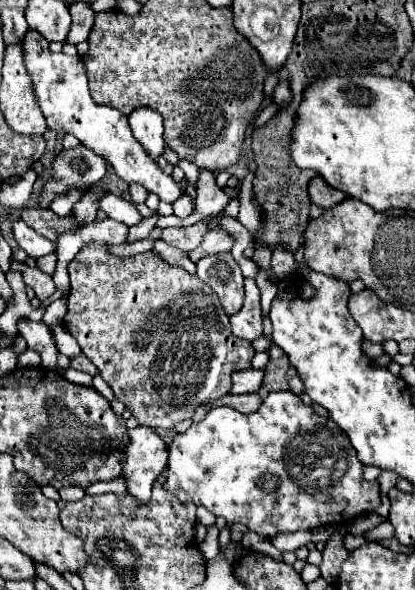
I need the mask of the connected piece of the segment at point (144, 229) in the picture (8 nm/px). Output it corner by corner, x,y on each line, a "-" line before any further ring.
158,212
154,213
154,216
150,218
143,218
139,224
129,228
128,242
135,242
146,238
150,232
154,229
156,222
160,215

